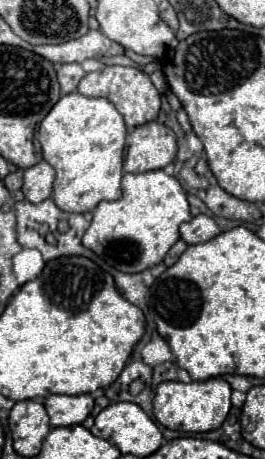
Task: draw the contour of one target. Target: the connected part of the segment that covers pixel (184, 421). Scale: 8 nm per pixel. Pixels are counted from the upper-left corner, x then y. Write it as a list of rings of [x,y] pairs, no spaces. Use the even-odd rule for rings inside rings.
[[[207,379],[207,381],[163,381],[159,383],[153,399],[153,415],[155,419],[175,431],[183,433],[205,433],[219,429],[231,409],[231,385],[225,379]]]

